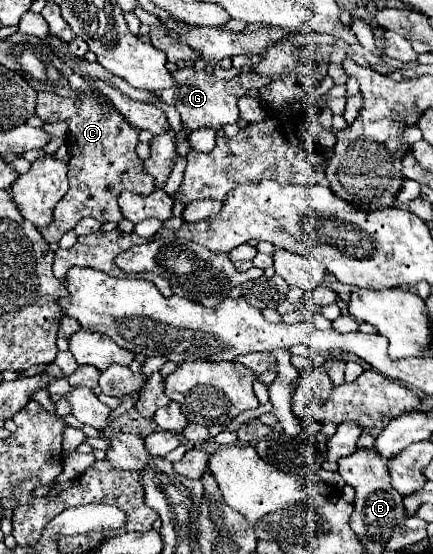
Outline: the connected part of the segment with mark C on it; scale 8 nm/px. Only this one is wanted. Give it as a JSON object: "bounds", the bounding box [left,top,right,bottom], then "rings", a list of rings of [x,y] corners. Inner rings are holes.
{"bounds":[36,91,156,243],"rings":[[[40,91],[36,115],[46,123],[68,123],[66,145],[70,149],[70,155],[74,155],[74,169],[68,171],[70,189],[56,205],[54,221],[48,227],[40,229],[46,243],[58,243],[60,237],[66,231],[72,231],[76,223],[84,217],[94,217],[100,223],[120,223],[122,213],[118,207],[118,195],[124,189],[136,191],[140,195],[150,195],[156,189],[152,175],[144,173],[142,159],[134,151],[140,131],[130,127],[130,123],[126,123],[126,119],[122,119],[118,111],[114,111],[114,107],[100,105],[94,97],[72,101],[56,93]]]}

